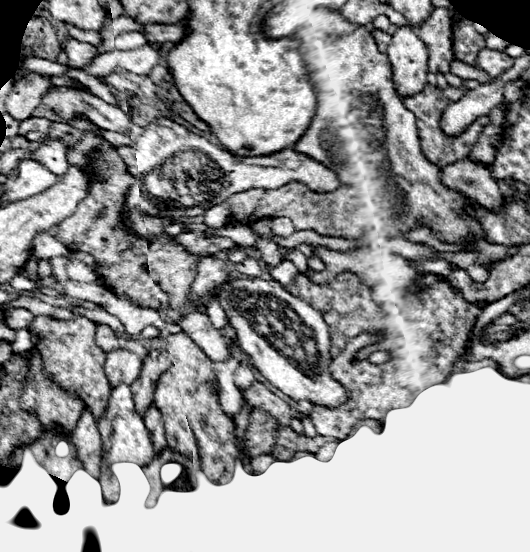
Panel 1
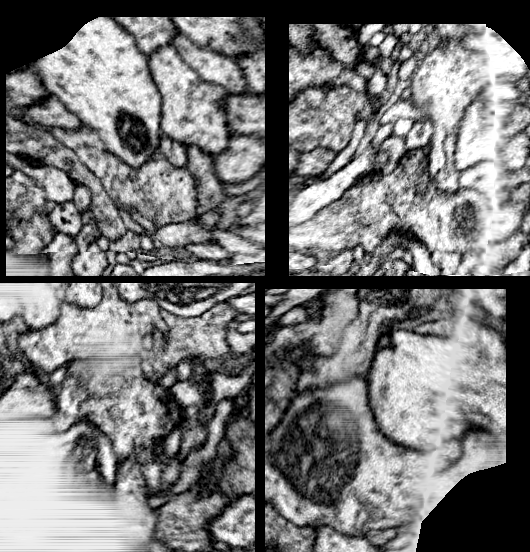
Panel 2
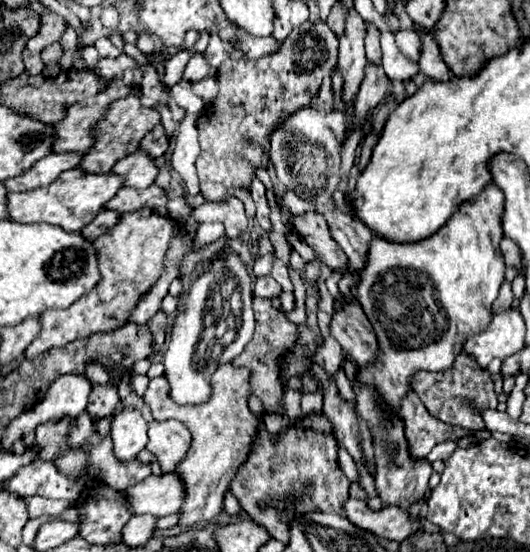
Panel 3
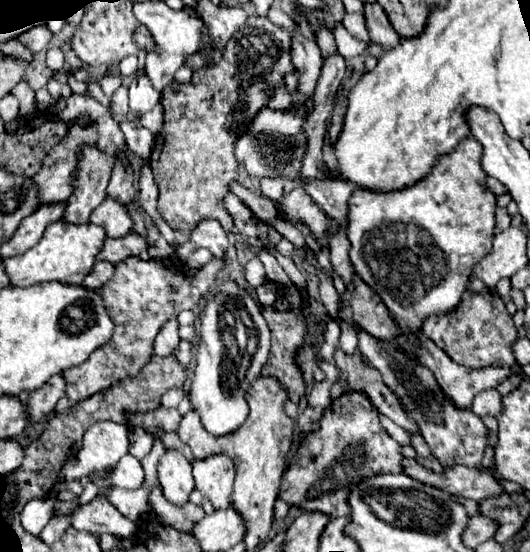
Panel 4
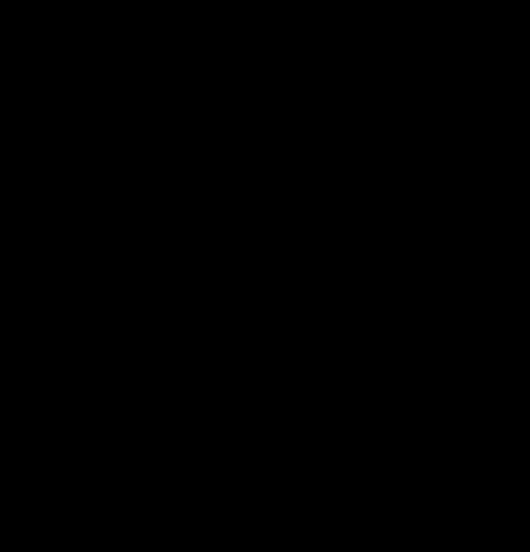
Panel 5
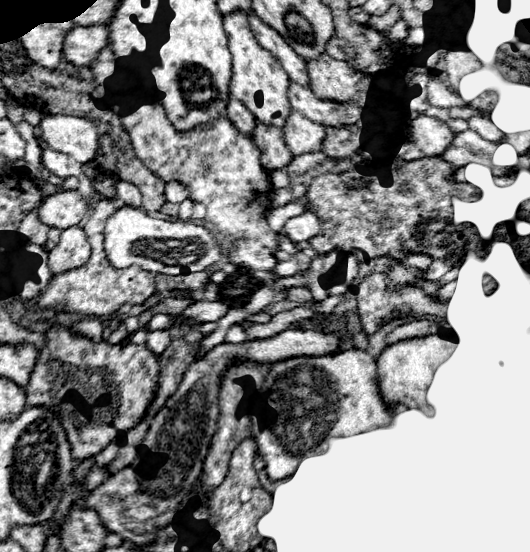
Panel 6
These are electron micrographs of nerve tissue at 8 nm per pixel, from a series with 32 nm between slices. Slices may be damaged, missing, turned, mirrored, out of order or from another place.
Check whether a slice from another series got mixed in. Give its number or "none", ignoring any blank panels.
none

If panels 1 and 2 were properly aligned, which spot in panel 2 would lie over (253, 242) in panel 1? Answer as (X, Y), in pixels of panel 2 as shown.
(292, 293)

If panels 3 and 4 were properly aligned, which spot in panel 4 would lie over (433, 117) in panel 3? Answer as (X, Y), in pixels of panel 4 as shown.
(396, 84)

